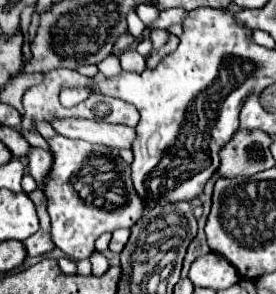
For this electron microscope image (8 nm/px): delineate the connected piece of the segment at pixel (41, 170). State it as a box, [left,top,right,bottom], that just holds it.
[28,147,50,187]

